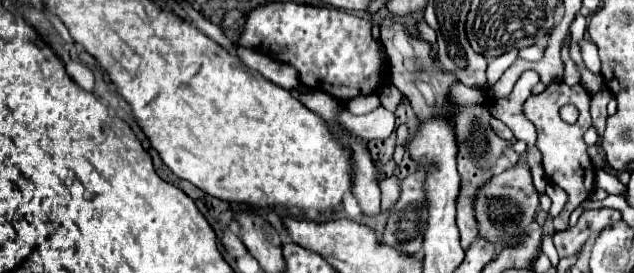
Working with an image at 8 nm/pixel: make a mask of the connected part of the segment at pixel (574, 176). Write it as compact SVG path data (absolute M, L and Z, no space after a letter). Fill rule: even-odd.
M563 80L561 82L553 82L545 88L543 94L537 96L529 96L527 104L525 104L525 112L527 118L535 124L537 128L537 148L543 154L543 166L545 166L545 176L549 178L549 182L557 184L559 188L563 188L569 196L567 196L567 204L561 210L561 214L557 218L553 218L553 226L555 232L563 232L569 228L569 216L571 212L589 198L589 194L595 188L595 172L593 172L593 162L587 154L587 146L583 142L583 134L587 132L587 128L591 126L591 116L589 116L589 92L581 86L567 86ZM563 104L575 104L579 108L579 120L575 124L567 124L559 118L559 108Z

